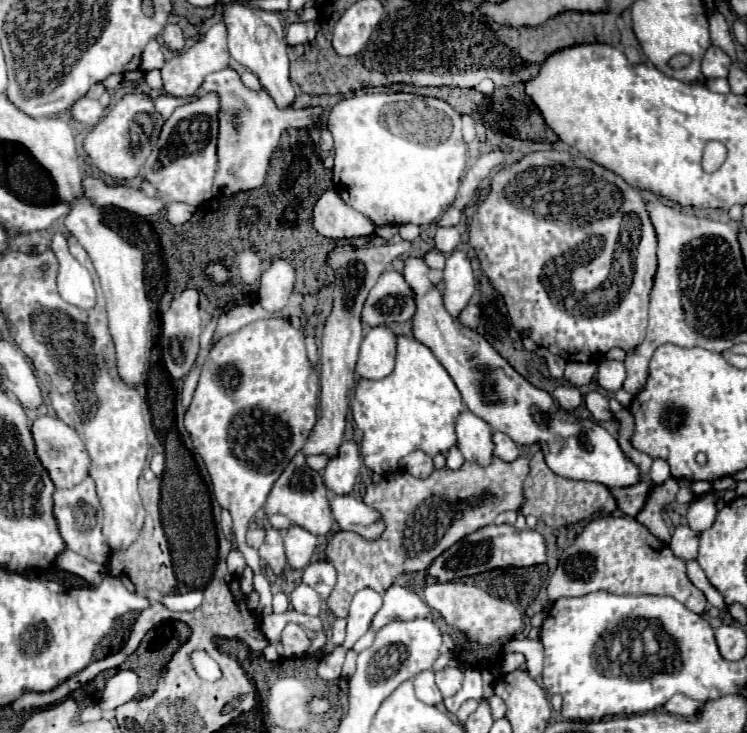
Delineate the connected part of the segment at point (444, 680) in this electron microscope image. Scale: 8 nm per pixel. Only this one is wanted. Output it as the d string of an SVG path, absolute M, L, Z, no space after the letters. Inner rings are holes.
M442 668L436 672L436 684L444 698L454 696L462 688L462 672L458 668Z

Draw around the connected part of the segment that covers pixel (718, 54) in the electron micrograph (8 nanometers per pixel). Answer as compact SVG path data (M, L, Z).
M710 46L702 58L702 74L706 80L712 78L726 78L728 76L728 68L730 68L730 58L718 48L718 46Z

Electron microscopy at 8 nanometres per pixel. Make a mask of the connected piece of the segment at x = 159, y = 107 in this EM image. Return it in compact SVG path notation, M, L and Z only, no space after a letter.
M161 94L154 100L155 110L160 113L165 120L167 120L175 108L195 99L195 95L188 98L176 98L168 94Z

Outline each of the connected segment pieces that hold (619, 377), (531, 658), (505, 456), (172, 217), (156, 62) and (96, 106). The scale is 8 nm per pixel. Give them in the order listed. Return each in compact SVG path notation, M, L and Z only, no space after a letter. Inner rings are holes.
M598 360L598 384L610 392L616 392L622 388L624 382L624 364L616 360Z
M526 638L526 640L510 640L506 642L504 646L506 652L522 652L526 654L526 664L528 664L528 674L530 678L538 678L543 671L544 665L544 648L540 644L540 640L532 640L532 638ZM536 664L536 666L532 666Z
M494 432L492 434L492 442L494 442L494 455L498 456L505 462L512 462L518 458L518 448L516 444L502 432Z
M172 202L166 206L166 216L170 224L184 224L190 216L192 216L194 208L188 204L180 204L180 202Z
M150 40L142 52L142 64L140 70L158 70L164 64L164 54L162 54L162 46L158 44L158 40Z
M82 96L80 100L76 100L70 108L70 116L86 126L94 126L100 116L104 116L104 108L100 112L100 102L94 100L94 98L88 98L88 96Z

